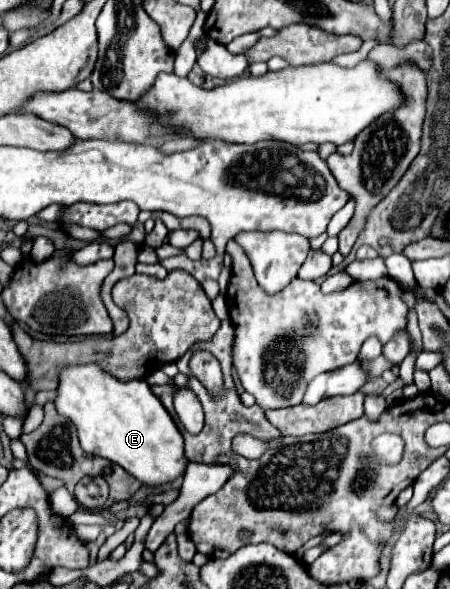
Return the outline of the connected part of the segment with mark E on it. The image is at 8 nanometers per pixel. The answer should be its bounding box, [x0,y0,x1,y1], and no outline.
[55,364,189,488]

